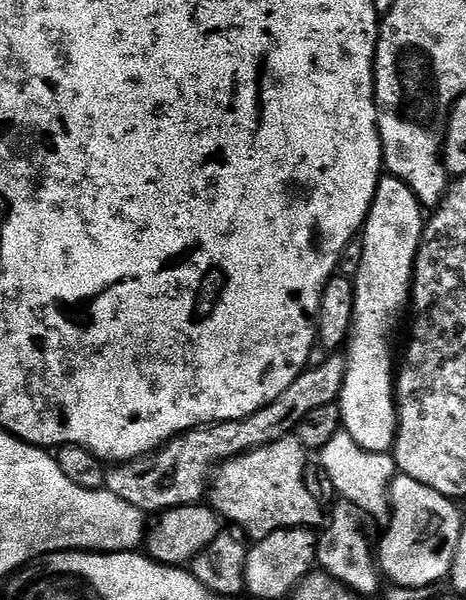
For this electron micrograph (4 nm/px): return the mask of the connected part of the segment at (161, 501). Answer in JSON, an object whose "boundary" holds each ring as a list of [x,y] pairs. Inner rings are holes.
{"boundary":[[[338,352],[331,353],[324,360],[324,364],[303,370],[300,376],[296,376],[296,380],[292,380],[292,384],[288,384],[288,388],[284,388],[280,396],[276,396],[276,400],[272,400],[272,404],[252,412],[252,416],[215,422],[213,426],[197,426],[187,434],[180,434],[166,442],[153,454],[111,465],[106,475],[105,489],[120,496],[120,500],[128,500],[128,504],[143,512],[161,512],[177,506],[201,503],[207,497],[212,475],[223,462],[281,438],[291,437],[315,408],[337,403],[344,388],[345,375],[345,357]]]}

